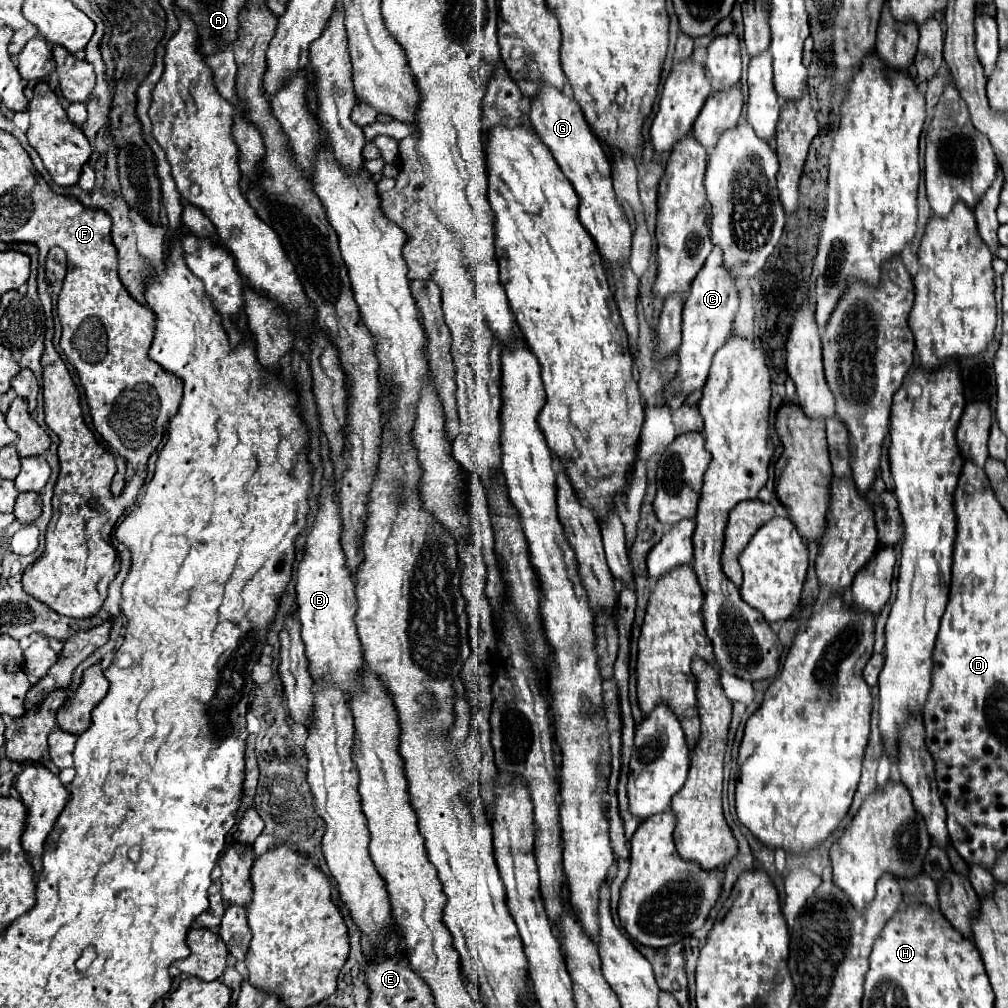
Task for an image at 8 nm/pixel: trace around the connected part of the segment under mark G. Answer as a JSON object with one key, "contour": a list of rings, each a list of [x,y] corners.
{"contour":[[[543,91],[539,99],[531,99],[531,113],[529,113],[531,125],[539,139],[547,145],[553,159],[565,173],[565,177],[571,181],[579,195],[579,215],[585,229],[595,239],[603,259],[609,267],[623,265],[629,261],[631,253],[631,227],[625,219],[623,209],[619,207],[613,191],[613,179],[611,179],[611,163],[599,143],[599,139],[591,133],[581,107],[563,91]]]}

